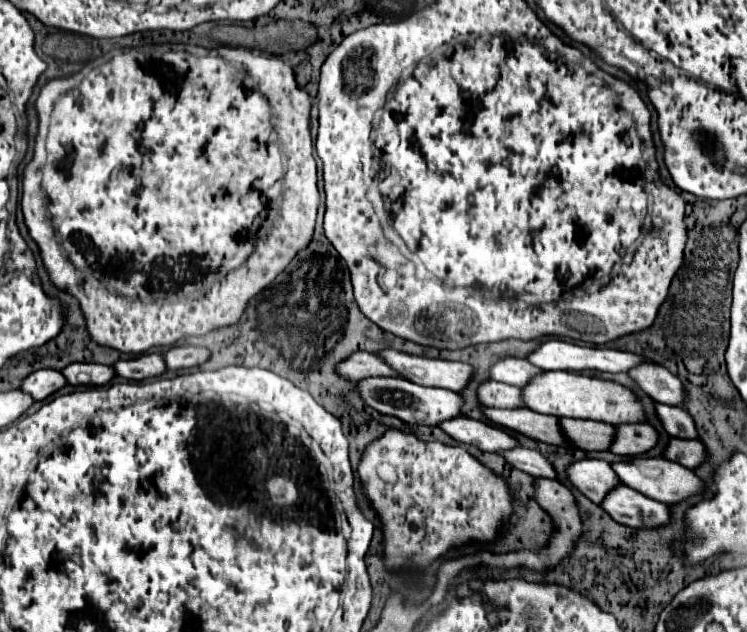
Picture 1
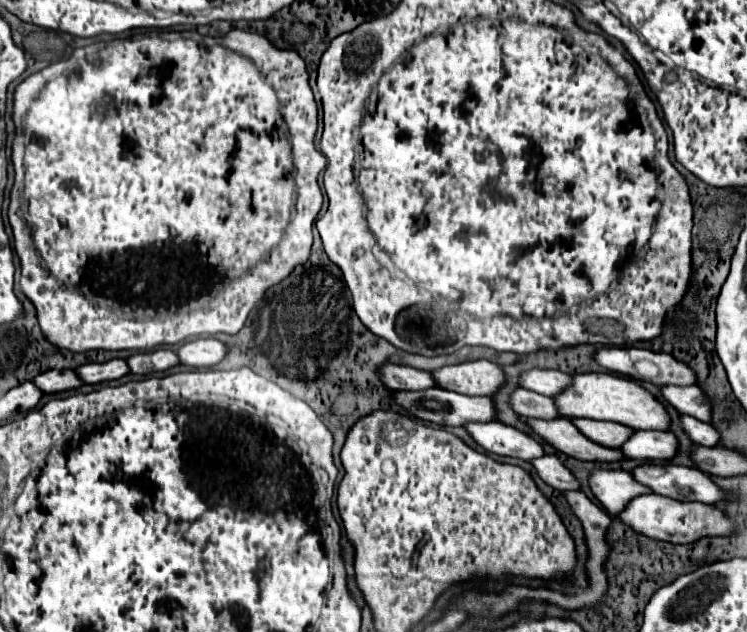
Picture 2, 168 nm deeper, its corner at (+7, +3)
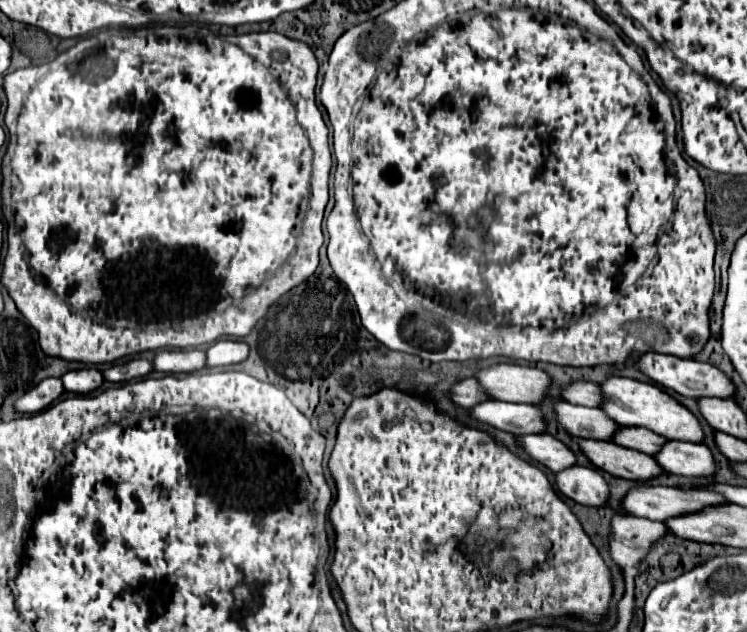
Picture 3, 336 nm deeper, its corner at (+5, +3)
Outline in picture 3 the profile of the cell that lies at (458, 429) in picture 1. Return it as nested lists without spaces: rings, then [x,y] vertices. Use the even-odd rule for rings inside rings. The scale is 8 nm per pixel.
[[[521,434],[515,436],[515,440],[519,442],[519,446],[525,450],[525,454],[529,458],[533,458],[535,462],[547,466],[553,472],[559,472],[567,466],[575,464],[575,454],[559,440],[555,440],[549,434]]]

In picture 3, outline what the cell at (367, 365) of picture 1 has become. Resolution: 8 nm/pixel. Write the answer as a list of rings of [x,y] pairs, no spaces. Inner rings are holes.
[[[465,378],[465,380],[459,380],[451,386],[449,390],[449,398],[451,402],[455,402],[457,406],[463,406],[463,408],[469,408],[477,402],[483,402],[487,400],[489,396],[481,390],[481,386],[477,384],[477,380],[473,378]]]

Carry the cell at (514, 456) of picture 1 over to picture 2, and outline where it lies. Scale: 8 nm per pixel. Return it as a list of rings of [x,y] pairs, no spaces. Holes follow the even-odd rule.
[[[543,456],[543,458],[537,458],[531,462],[541,480],[547,482],[551,488],[559,490],[559,492],[567,492],[567,490],[581,490],[581,482],[575,478],[575,474],[565,468],[561,464],[561,460],[557,456]]]

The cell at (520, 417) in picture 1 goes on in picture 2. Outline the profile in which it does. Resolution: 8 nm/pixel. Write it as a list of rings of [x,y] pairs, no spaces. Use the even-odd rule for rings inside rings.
[[[523,418],[533,432],[537,432],[543,440],[547,440],[551,446],[555,446],[559,452],[573,456],[577,460],[587,462],[619,462],[625,460],[621,456],[621,450],[613,448],[601,448],[601,444],[593,444],[587,436],[581,436],[577,428],[573,428],[571,420],[531,420]]]

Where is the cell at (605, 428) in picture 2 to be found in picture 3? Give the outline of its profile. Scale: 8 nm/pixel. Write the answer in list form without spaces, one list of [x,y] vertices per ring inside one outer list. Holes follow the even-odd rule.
[[[617,428],[617,432],[613,434],[611,440],[623,448],[633,448],[633,450],[653,456],[655,452],[659,452],[659,446],[663,446],[663,440],[667,440],[667,438],[655,434],[647,428]]]

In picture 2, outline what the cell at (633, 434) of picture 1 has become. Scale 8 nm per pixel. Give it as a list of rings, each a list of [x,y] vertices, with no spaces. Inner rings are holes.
[[[639,430],[623,446],[623,454],[635,460],[673,460],[679,450],[679,440],[673,432]]]

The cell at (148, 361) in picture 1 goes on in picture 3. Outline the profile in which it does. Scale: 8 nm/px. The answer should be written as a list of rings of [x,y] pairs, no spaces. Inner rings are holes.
[[[165,350],[155,354],[151,364],[153,364],[153,370],[165,372],[165,374],[195,372],[205,368],[203,350]]]

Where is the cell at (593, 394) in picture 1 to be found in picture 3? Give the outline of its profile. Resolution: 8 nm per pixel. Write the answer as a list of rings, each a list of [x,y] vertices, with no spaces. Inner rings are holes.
[[[611,376],[605,382],[601,382],[599,388],[603,394],[603,402],[599,404],[599,408],[619,426],[643,426],[665,436],[667,440],[671,438],[683,442],[703,442],[703,430],[699,426],[699,420],[667,392],[659,390],[655,384]]]

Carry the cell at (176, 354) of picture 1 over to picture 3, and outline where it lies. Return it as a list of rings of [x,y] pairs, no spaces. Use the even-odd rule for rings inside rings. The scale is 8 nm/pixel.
[[[237,340],[213,342],[205,352],[207,354],[207,368],[239,364],[247,358],[247,352],[249,352],[249,348],[245,342],[237,342]]]

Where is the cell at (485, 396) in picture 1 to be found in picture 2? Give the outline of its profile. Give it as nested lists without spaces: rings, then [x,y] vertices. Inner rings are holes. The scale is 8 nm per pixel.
[[[525,388],[515,390],[515,394],[511,396],[511,406],[515,412],[519,412],[525,418],[539,418],[539,420],[563,418],[561,412],[557,412],[553,398],[541,396],[537,392],[525,390]]]

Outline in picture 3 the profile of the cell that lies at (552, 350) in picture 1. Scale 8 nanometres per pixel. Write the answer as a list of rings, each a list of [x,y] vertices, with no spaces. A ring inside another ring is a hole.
[[[645,352],[637,358],[637,368],[649,376],[653,382],[671,388],[687,398],[699,398],[699,396],[723,396],[731,398],[731,380],[723,376],[723,372],[711,364],[697,362],[693,358],[679,358],[669,354],[657,354],[657,352]]]

